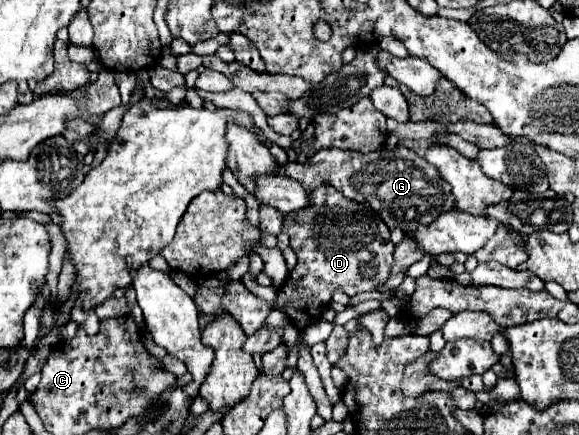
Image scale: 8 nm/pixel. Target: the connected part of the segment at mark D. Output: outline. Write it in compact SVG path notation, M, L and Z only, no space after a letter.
M318 186L312 192L312 202L304 210L284 214L282 232L288 234L290 248L296 252L298 264L290 270L274 302L266 302L254 296L240 280L226 282L222 286L222 308L238 320L248 336L264 326L266 316L274 308L282 310L302 334L310 326L312 318L320 320L322 306L330 304L336 290L356 296L360 292L376 290L390 276L394 244L390 240L388 226L374 210L344 198L338 190L332 190L332 186Z

